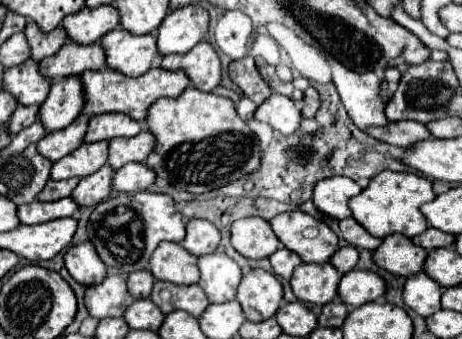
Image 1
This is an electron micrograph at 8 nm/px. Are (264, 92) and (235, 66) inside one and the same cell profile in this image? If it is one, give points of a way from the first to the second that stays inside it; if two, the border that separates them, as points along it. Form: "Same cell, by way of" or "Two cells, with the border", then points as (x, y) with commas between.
Same cell, by way of (251, 82)

